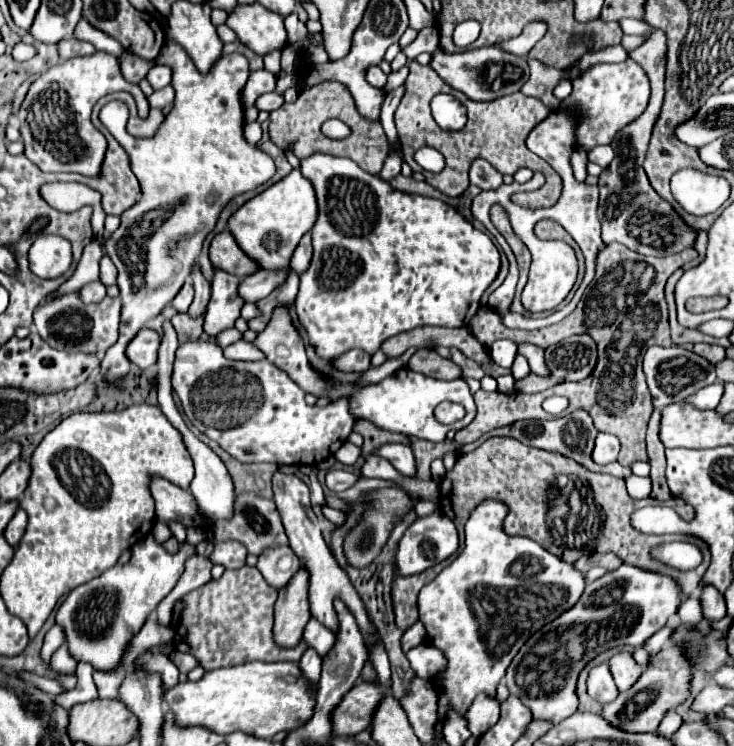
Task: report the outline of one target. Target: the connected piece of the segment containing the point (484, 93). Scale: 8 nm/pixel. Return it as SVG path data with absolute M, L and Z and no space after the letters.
M440 47L434 51L434 57L430 61L430 67L454 89L462 91L474 101L492 101L508 93L520 91L520 87L526 83L526 77L530 77L530 69L526 59L510 55L498 47L480 47L464 53L446 53Z

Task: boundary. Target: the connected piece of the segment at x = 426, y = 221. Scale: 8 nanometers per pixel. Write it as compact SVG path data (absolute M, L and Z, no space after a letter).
M314 153L308 159L300 161L300 171L302 175L312 183L318 199L318 219L312 227L312 245L314 245L314 255L310 261L310 267L300 275L300 291L296 297L296 313L302 321L302 325L308 331L308 343L316 347L320 357L336 357L346 353L352 347L366 349L368 353L374 353L380 349L382 341L388 337L394 337L398 333L410 331L414 327L422 325L432 325L432 327L462 327L470 323L470 317L474 317L480 297L486 291L486 287L496 279L498 269L500 269L500 253L490 241L490 237L478 229L474 229L458 211L454 211L450 205L438 201L438 199L428 199L422 195L410 195L396 191L390 183L382 181L378 175L370 175L362 171L354 161L348 161L344 157L330 157L322 153Z

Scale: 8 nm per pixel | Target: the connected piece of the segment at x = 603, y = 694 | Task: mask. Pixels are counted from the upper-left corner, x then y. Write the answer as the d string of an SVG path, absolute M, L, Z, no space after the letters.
M602 663L590 671L588 677L588 695L600 703L610 703L618 697L618 689L614 685L608 663Z

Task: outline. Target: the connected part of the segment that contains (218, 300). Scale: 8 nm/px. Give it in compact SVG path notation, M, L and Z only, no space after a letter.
M216 271L212 279L212 297L204 315L204 333L210 337L234 327L234 321L240 317L240 307L244 305L242 297L236 293L238 277L224 271Z

